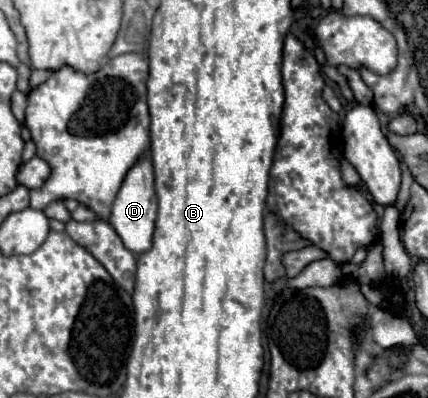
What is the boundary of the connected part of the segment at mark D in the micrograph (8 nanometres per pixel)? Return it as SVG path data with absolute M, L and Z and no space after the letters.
M141 155L137 163L127 171L123 185L117 193L117 199L113 201L111 217L109 223L121 237L123 245L139 255L141 251L147 251L151 247L151 237L153 237L153 227L155 227L155 217L157 217L157 195L153 189L153 165L149 155Z

